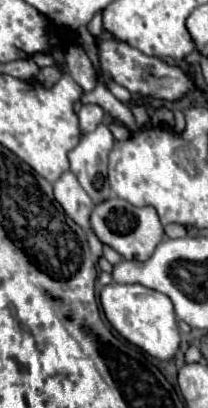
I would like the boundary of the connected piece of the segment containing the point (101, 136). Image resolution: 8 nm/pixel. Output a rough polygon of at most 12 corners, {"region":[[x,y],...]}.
{"region":[[100,124],[70,150],[70,172],[94,204],[112,198],[108,152]]}

